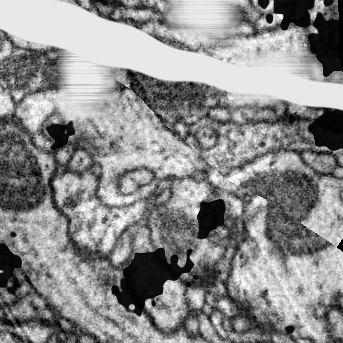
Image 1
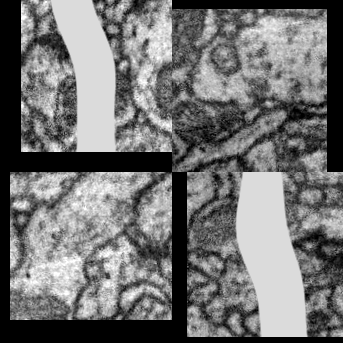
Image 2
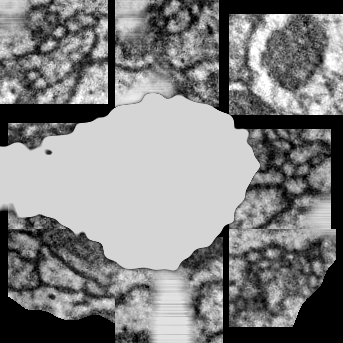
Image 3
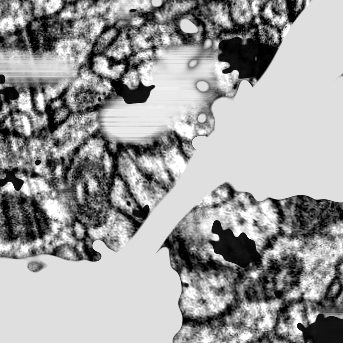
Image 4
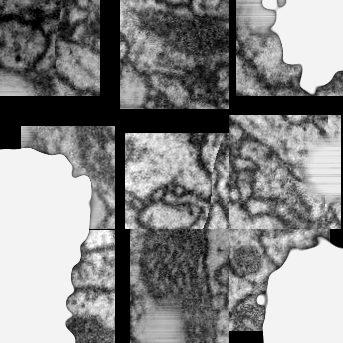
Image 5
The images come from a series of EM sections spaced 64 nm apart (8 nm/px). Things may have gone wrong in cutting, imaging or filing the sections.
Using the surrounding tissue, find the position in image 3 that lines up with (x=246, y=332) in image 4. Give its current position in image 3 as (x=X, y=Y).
(x=253, y=233)

